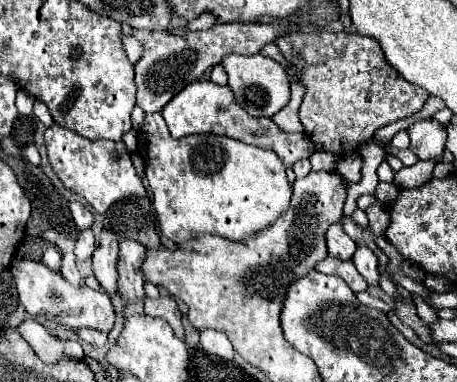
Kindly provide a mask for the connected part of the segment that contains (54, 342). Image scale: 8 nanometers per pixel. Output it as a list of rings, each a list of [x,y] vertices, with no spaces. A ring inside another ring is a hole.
[[[34,318],[24,320],[18,326],[18,332],[44,362],[56,362],[60,358],[84,358],[80,342],[58,340],[58,338],[50,336],[46,332],[46,328],[42,324],[38,324]]]

